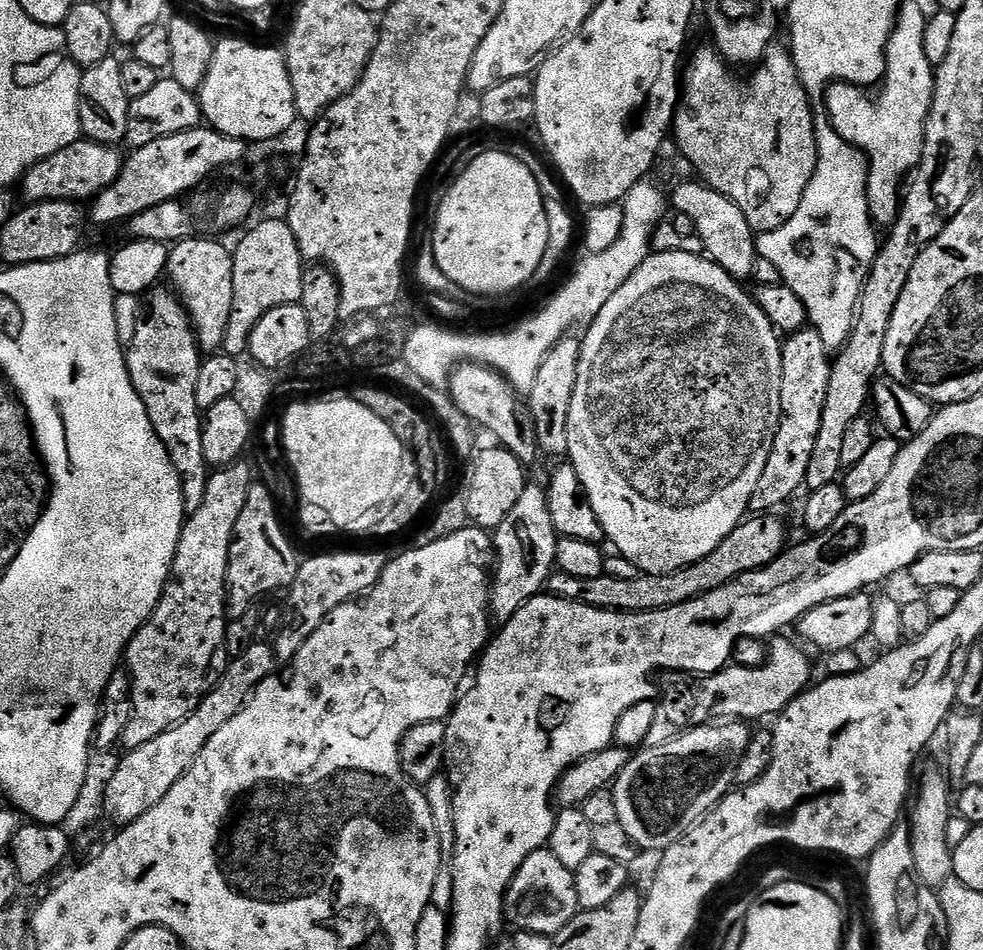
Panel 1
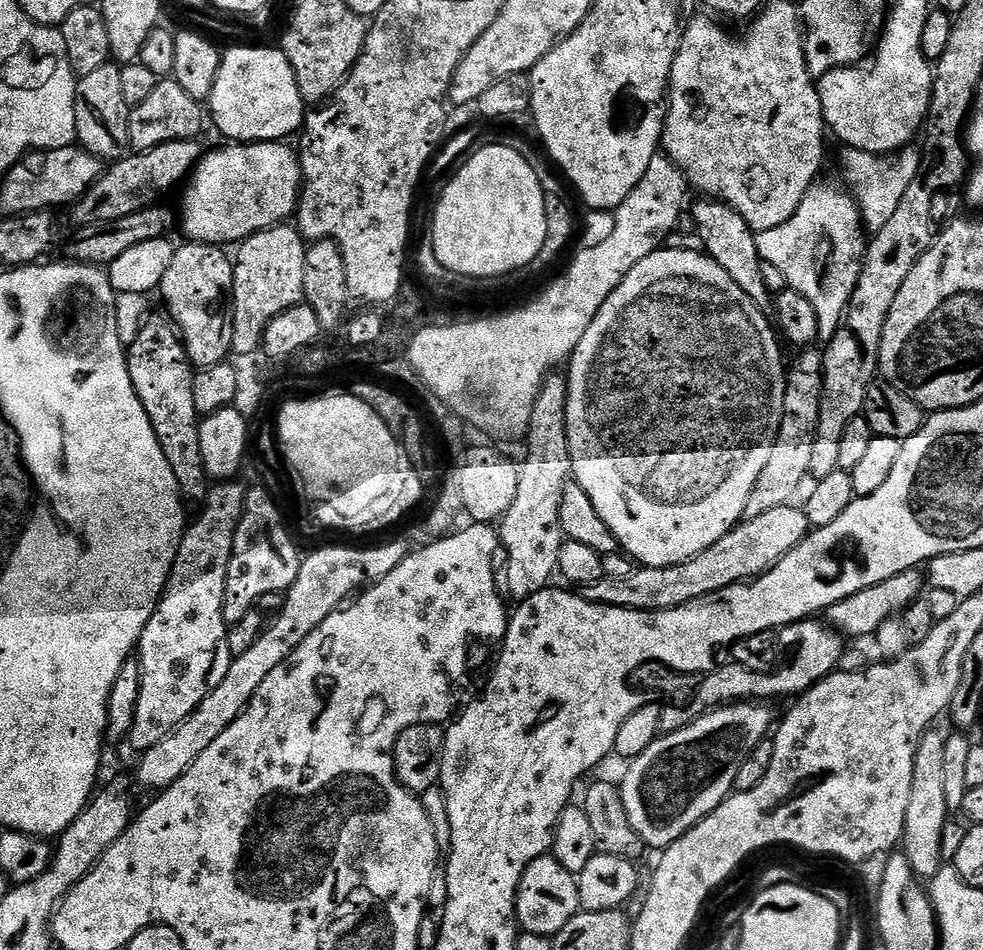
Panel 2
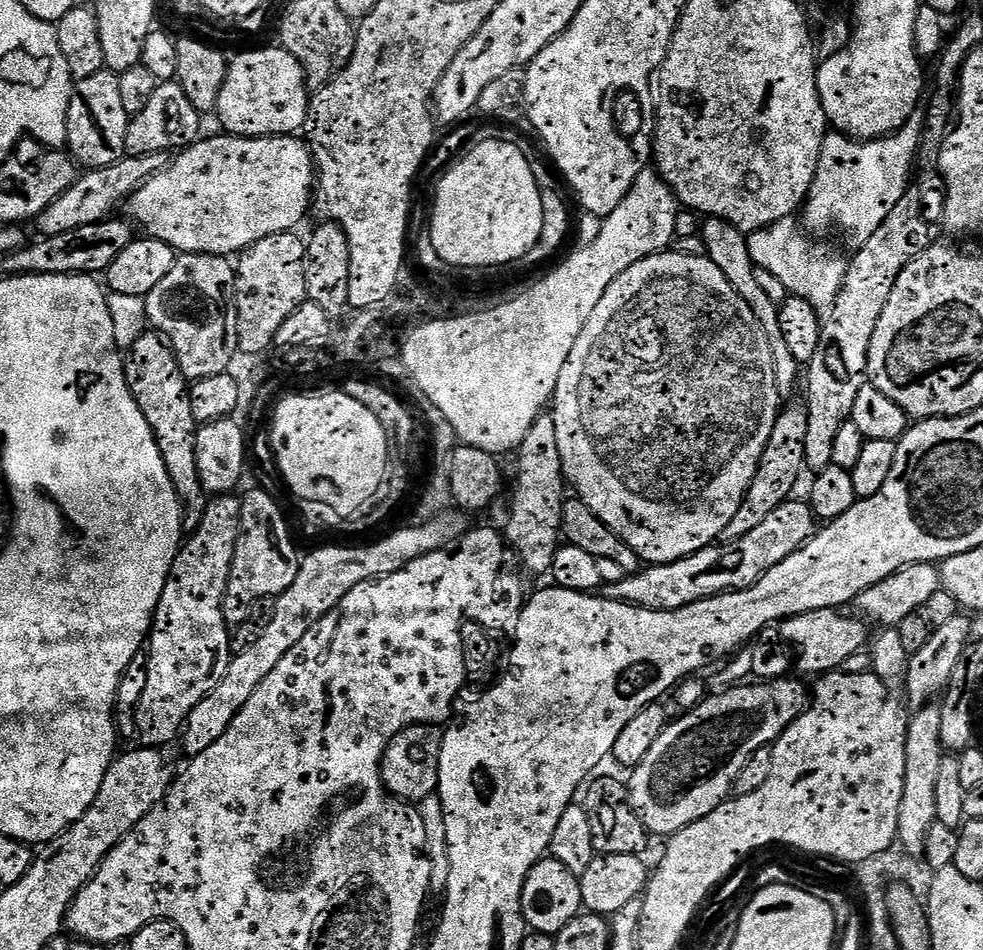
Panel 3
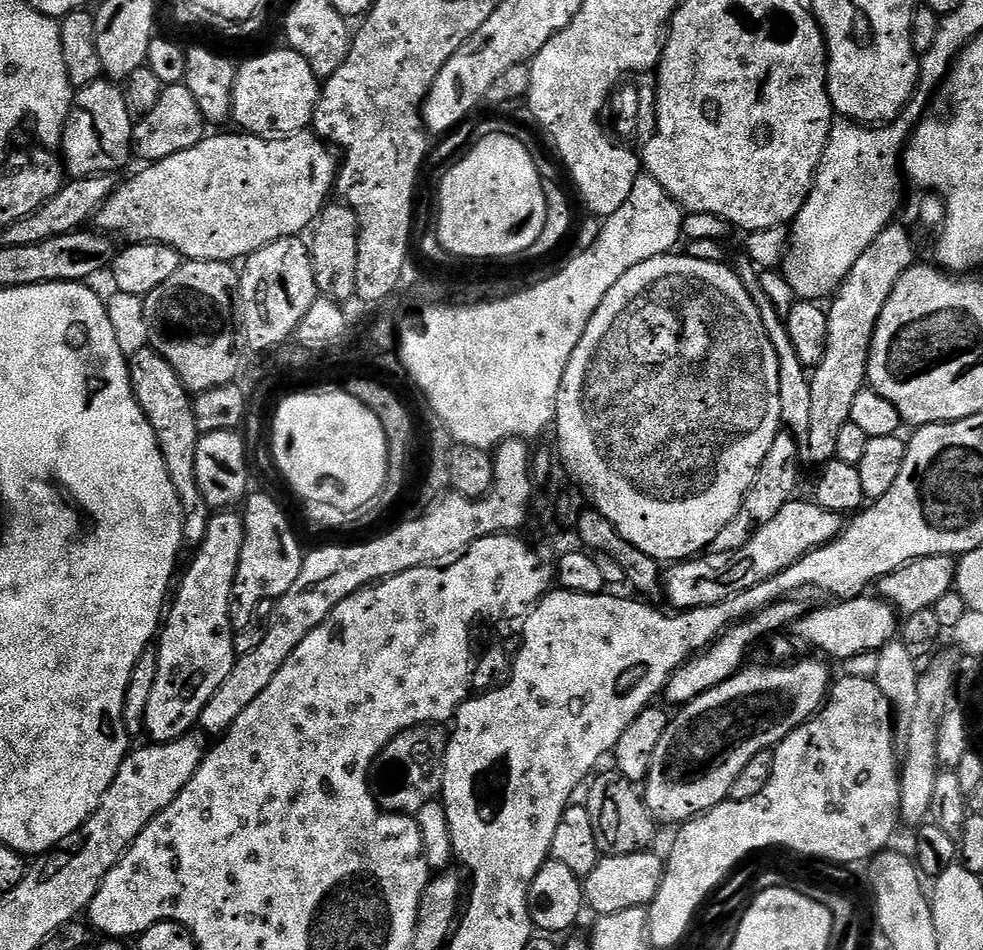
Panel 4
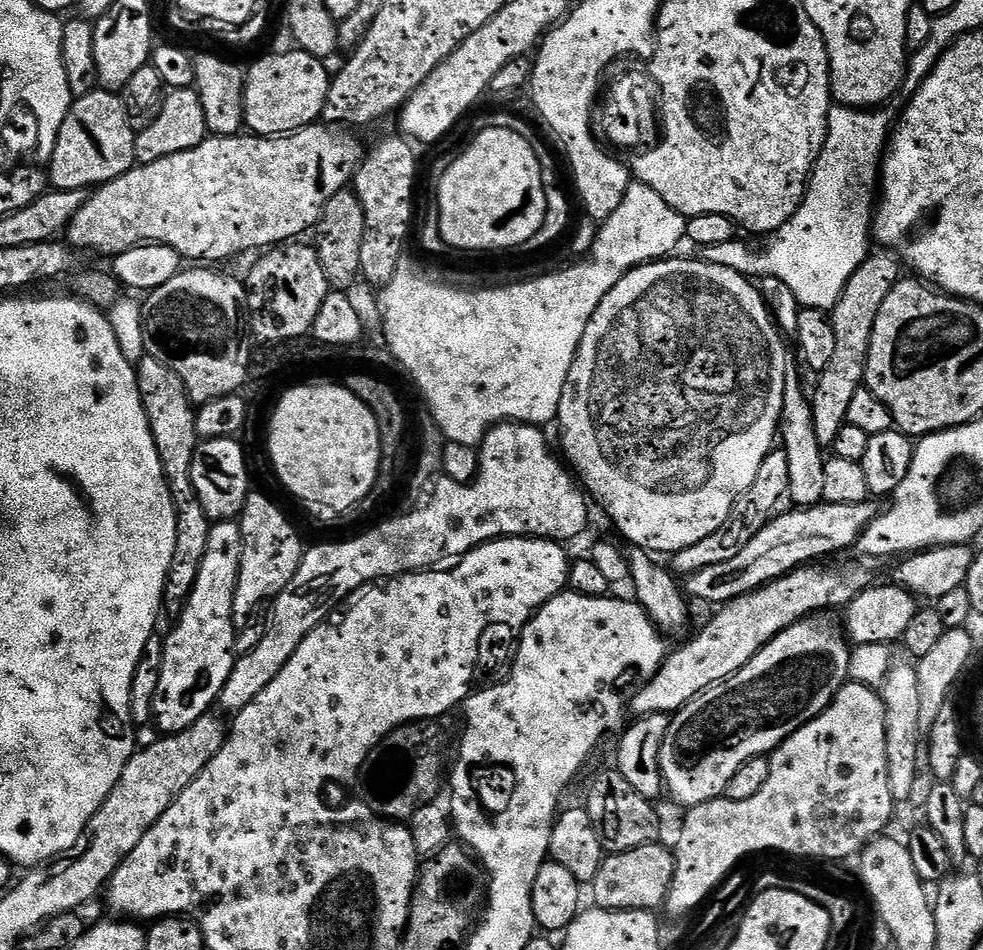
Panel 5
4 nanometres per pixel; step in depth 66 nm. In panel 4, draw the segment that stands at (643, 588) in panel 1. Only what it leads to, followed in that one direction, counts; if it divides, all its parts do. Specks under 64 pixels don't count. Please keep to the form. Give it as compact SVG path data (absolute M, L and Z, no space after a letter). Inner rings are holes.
M793 498L786 506L782 506L778 515L766 522L766 526L762 526L762 530L758 530L758 534L754 534L754 538L750 538L750 542L746 542L746 546L738 551L701 554L673 563L669 567L672 569L669 572L667 569L662 576L662 592L668 595L673 609L701 608L742 594L777 576L814 549L829 544L844 531L846 520L841 513L826 510L811 499L800 499Z

